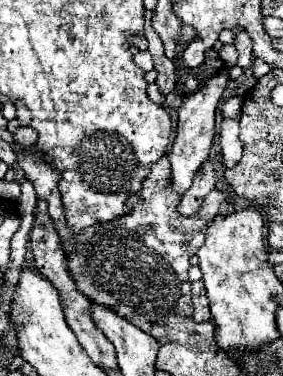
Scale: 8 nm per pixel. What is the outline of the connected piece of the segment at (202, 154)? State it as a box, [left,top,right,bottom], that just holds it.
[169,72,227,196]

